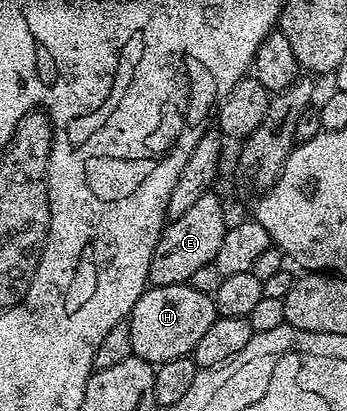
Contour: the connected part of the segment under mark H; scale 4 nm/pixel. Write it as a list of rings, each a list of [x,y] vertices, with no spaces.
[[[191,283],[174,286],[149,286],[142,298],[134,302],[134,310],[127,319],[130,326],[132,355],[150,365],[165,364],[174,358],[191,356],[202,334],[216,321],[215,299],[192,288]]]

